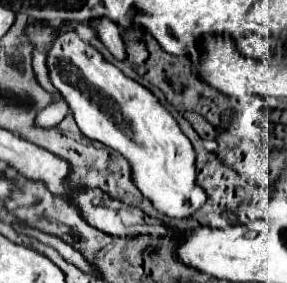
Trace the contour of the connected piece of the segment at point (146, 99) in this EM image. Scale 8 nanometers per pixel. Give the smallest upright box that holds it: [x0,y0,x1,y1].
[47,30,207,218]

